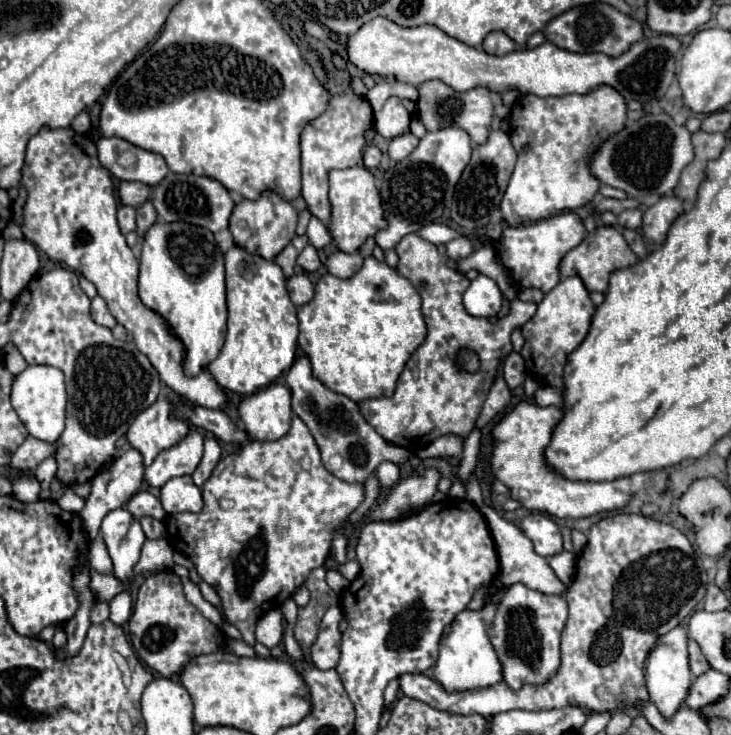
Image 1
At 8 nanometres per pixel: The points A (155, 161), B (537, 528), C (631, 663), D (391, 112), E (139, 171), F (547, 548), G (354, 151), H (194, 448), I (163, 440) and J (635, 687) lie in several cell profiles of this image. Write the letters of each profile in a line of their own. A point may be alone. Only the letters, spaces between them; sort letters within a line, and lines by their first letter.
A E
B F
C J
D
G
H
I

